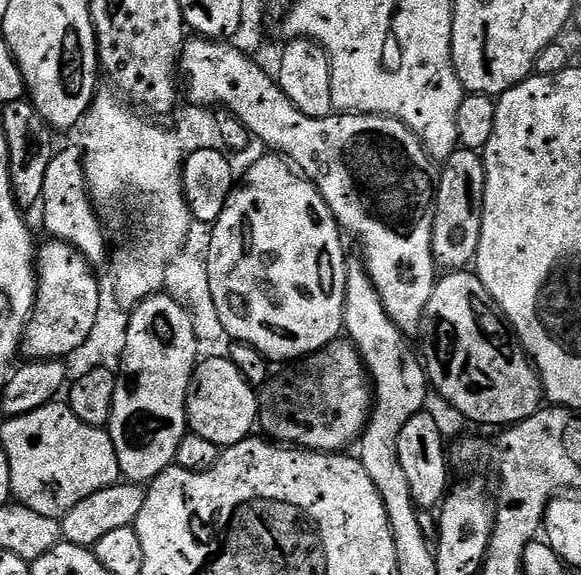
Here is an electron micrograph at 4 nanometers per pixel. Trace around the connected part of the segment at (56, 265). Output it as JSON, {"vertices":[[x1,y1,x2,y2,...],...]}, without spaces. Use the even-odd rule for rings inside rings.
{"vertices":[[46,240,36,250,36,269,38,271,38,299,34,302,34,313,26,333,22,335,21,353,30,360,66,360,76,348,79,348,91,335,99,307,99,279,94,279,96,270,88,260,70,243]]}

